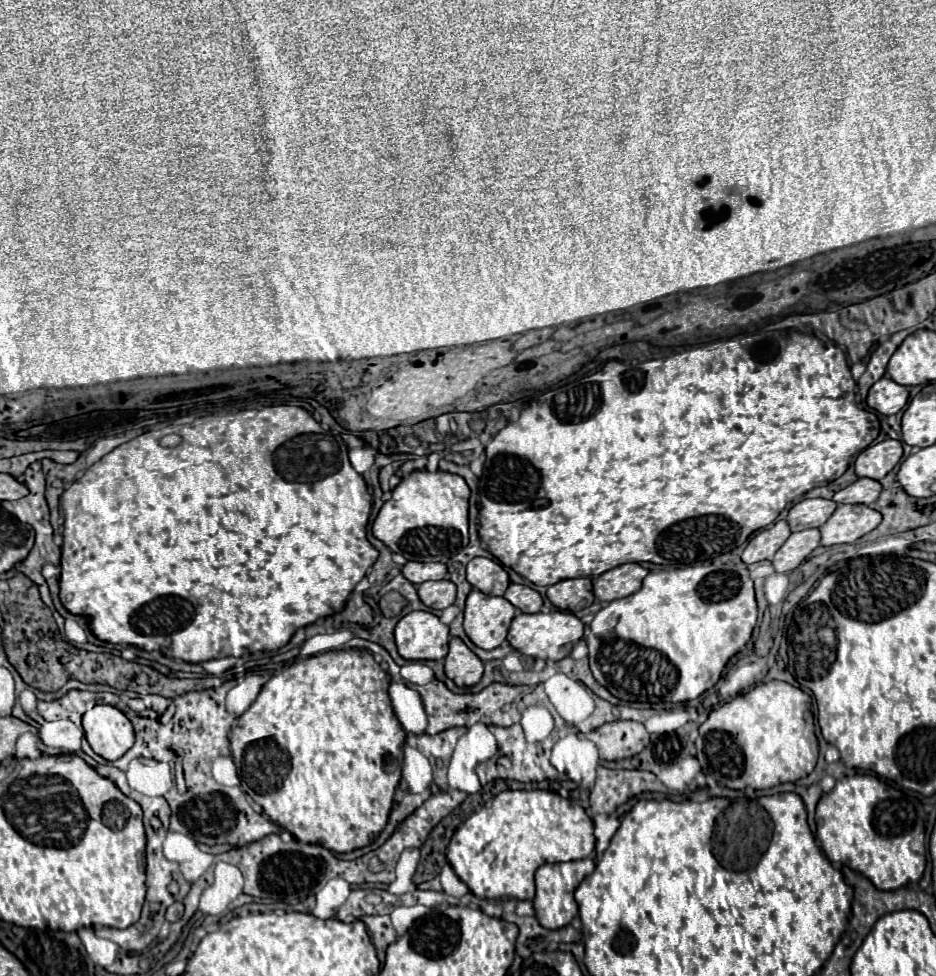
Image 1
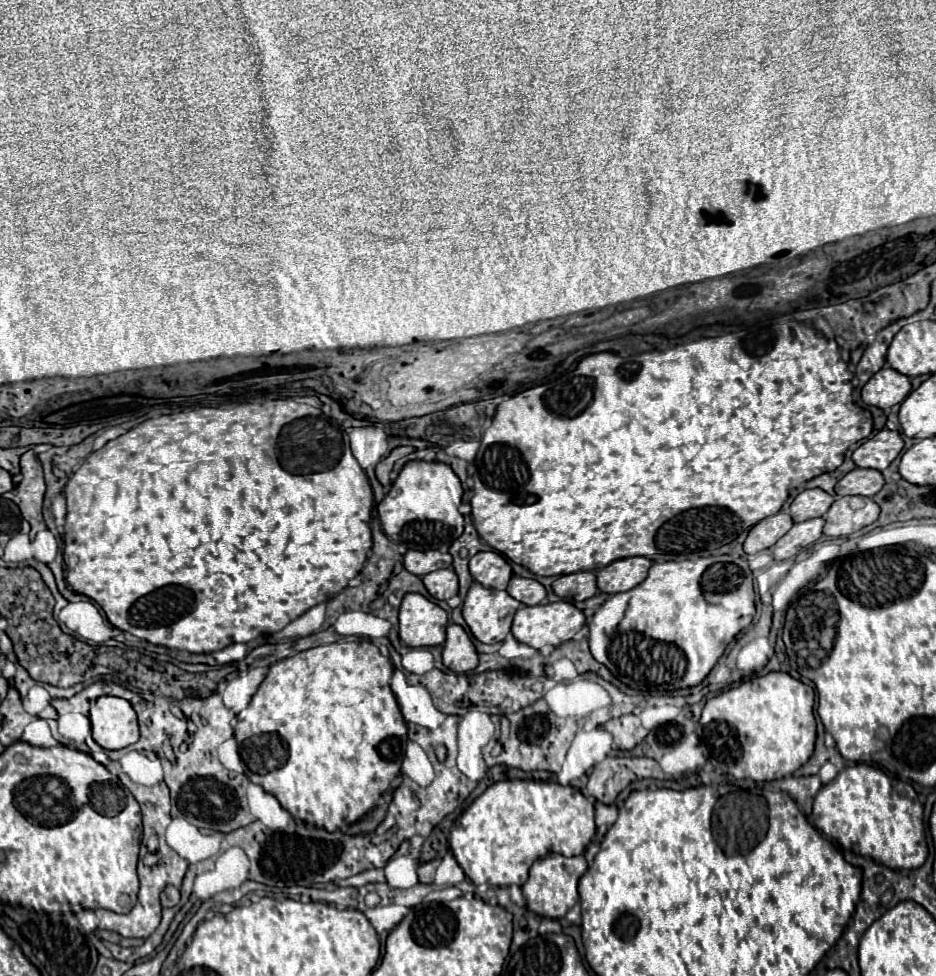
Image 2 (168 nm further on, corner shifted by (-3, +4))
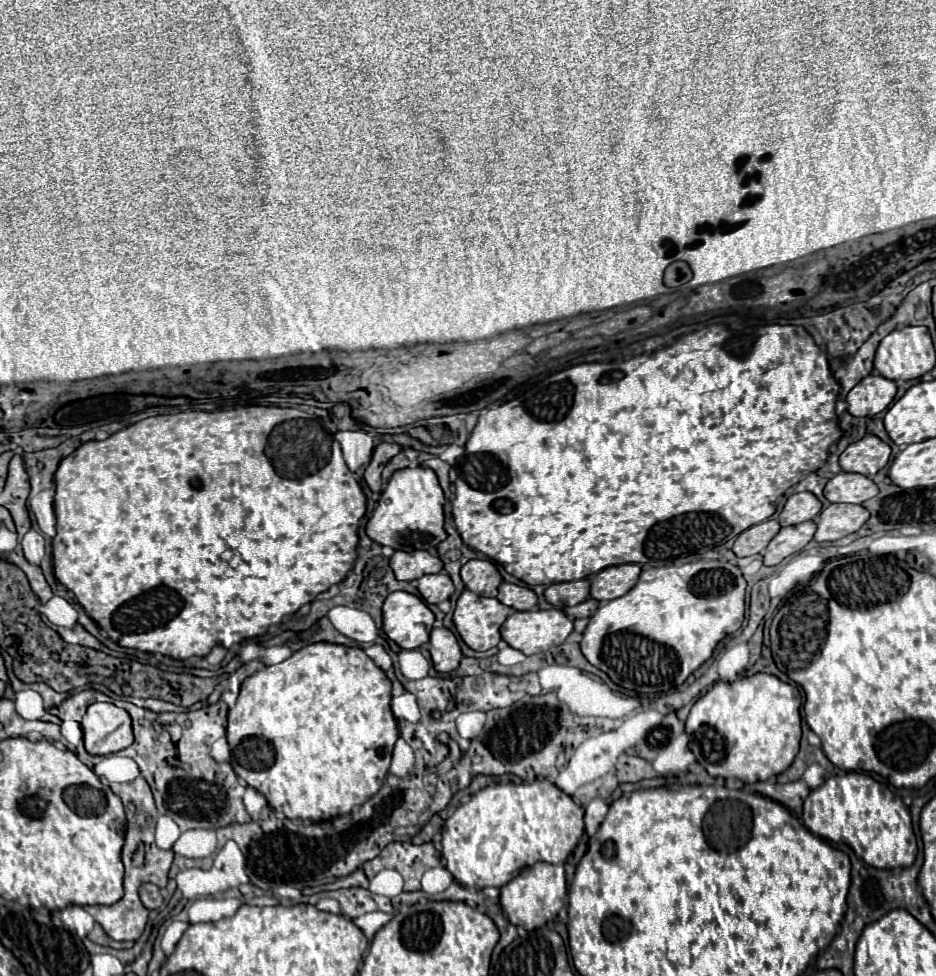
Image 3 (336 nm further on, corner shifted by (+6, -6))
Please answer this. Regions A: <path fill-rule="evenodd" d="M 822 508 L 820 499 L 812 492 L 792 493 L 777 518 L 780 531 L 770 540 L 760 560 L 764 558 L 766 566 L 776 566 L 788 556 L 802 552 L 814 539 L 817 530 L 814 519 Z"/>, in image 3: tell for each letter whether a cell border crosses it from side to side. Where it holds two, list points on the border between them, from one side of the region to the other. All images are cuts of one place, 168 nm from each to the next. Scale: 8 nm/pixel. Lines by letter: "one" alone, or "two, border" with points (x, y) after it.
A: two, border (813, 520), (810, 519), (781, 527)

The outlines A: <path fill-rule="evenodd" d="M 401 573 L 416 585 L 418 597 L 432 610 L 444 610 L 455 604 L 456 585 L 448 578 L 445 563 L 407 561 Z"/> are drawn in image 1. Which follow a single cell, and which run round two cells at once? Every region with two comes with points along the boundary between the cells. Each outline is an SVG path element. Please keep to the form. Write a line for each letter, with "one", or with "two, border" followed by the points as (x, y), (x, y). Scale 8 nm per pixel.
A: two, border (447, 578), (427, 579), (416, 586)

